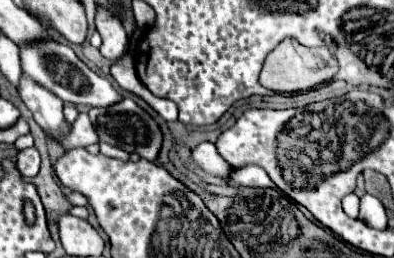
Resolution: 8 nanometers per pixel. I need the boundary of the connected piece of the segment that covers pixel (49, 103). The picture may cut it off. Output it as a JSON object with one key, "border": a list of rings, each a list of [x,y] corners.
{"border":[[[20,75],[18,83],[20,99],[26,103],[26,107],[32,111],[36,123],[54,137],[54,141],[62,141],[70,133],[70,125],[64,121],[62,115],[62,101],[48,91],[46,87],[34,83],[30,77]]]}

